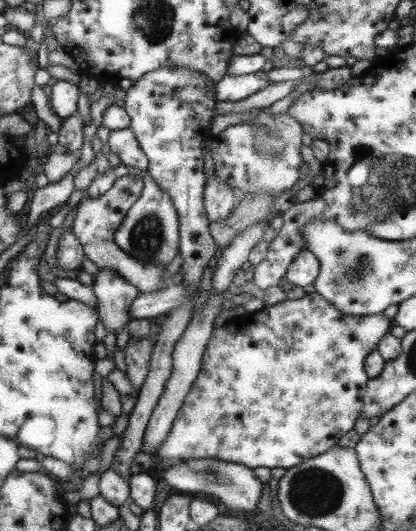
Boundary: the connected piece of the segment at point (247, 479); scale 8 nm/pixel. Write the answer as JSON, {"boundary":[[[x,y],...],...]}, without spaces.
{"boundary":[[[217,458],[179,460],[161,468],[163,481],[171,487],[172,493],[181,493],[188,496],[196,496],[198,493],[206,493],[217,497],[231,511],[247,511],[257,514],[256,504],[261,493],[262,483],[253,476],[251,469],[238,463],[221,461]]]}

